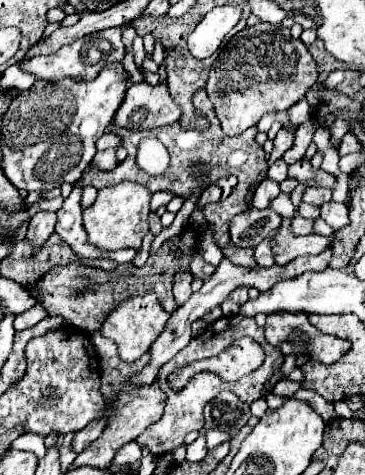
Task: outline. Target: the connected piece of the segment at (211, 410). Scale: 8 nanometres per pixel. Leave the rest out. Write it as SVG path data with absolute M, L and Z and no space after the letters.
M222 391L214 401L204 407L208 449L230 441L248 423L250 415L252 413L246 403L242 403L234 393Z

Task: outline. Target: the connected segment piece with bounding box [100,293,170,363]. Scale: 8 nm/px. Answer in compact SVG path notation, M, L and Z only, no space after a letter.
M146 293L142 297L134 297L134 299L126 299L124 303L120 303L104 321L100 333L106 339L112 339L118 345L118 355L122 361L126 363L134 363L136 359L140 359L150 345L156 341L156 337L160 335L160 331L164 331L164 325L168 321L168 313L162 309L162 305L156 301L156 295Z

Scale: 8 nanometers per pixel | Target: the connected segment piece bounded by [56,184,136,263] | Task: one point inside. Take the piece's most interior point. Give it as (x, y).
(69, 227)

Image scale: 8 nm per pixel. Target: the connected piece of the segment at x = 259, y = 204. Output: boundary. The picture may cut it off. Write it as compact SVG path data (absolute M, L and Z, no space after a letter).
M264 179L264 181L258 185L256 193L254 193L252 207L256 207L256 209L268 209L270 203L272 203L272 199L278 197L278 193L280 193L278 183L272 181L272 179Z

